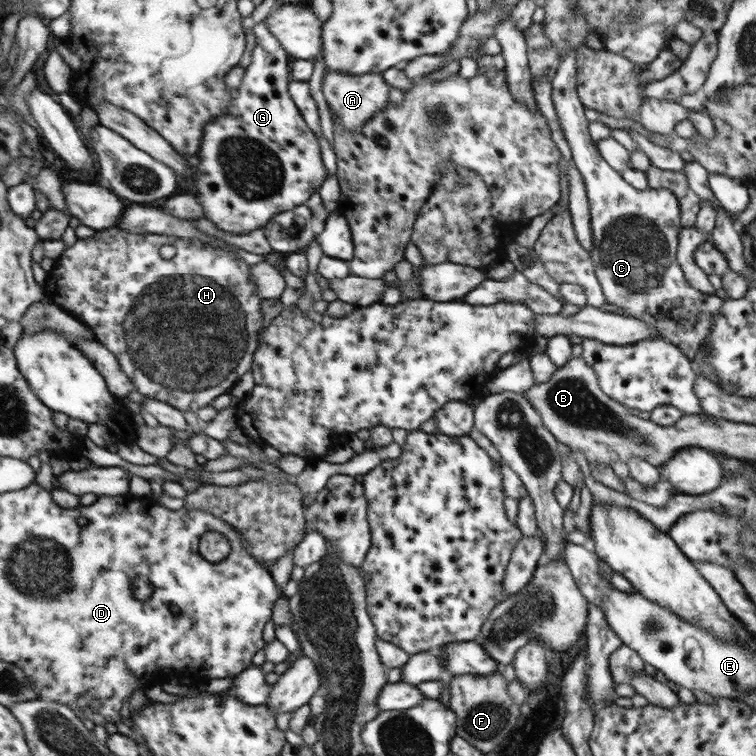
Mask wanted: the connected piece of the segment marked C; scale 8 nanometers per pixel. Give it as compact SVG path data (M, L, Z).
M578 47L566 51L560 59L559 71L551 80L552 100L559 118L561 130L572 152L572 163L580 171L589 200L590 222L593 233L594 249L590 252L594 262L595 276L607 297L608 304L622 307L622 316L632 316L648 323L657 331L663 332L662 338L678 346L689 358L696 351L714 326L715 317L720 311L720 301L690 287L684 279L680 266L676 263L678 233L683 228L682 206L678 196L668 188L655 188L651 185L644 190L630 186L599 153L596 143L588 133L588 120L584 116L584 106L578 94Z

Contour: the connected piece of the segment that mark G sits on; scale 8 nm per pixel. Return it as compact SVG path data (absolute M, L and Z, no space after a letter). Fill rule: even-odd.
M266 21L256 23L253 32L256 46L252 50L251 64L245 69L240 86L234 90L228 112L208 124L203 150L198 155L200 165L195 168L193 175L194 188L198 192L196 197L208 210L208 218L234 234L262 229L278 213L306 204L308 198L319 191L326 176L318 142L314 140L312 130L288 94L290 72L286 66L288 56L284 52L285 48L268 29Z

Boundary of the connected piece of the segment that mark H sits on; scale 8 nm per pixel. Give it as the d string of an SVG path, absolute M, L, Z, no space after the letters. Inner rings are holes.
M112 228L98 231L95 236L80 239L65 254L58 259L56 266L50 271L46 281L47 297L51 303L69 311L83 323L86 323L94 332L95 339L105 344L121 360L123 370L132 378L132 381L140 388L147 397L159 398L162 401L172 402L176 408L192 410L196 412L200 408L212 405L212 402L222 396L232 392L232 386L238 382L242 374L248 372L248 362L254 358L254 350L258 346L258 330L262 328L262 314L260 314L260 304L262 297L258 296L258 286L253 282L250 264L246 264L243 259L233 256L232 252L227 252L222 248L204 244L201 241L192 241L169 235L148 235L145 233L132 233L122 228ZM172 245L178 251L176 256L166 260L162 256L162 246Z

